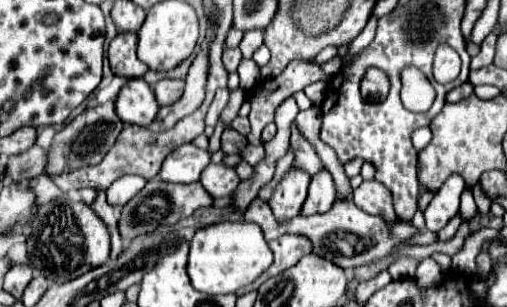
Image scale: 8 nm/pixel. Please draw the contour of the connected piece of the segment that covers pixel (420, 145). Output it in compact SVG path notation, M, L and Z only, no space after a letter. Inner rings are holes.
M419 128L419 130L413 132L411 140L413 140L413 146L415 146L417 150L423 150L423 148L431 142L431 130L429 130L429 128Z

